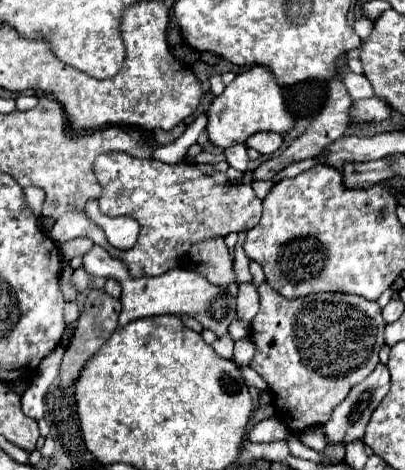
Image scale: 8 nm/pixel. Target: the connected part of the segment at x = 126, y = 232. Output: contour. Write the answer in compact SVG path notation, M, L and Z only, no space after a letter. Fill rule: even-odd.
M88 199L86 214L91 221L104 229L106 239L112 247L130 249L136 243L140 227L132 217L106 217L100 213L98 202L94 199Z

